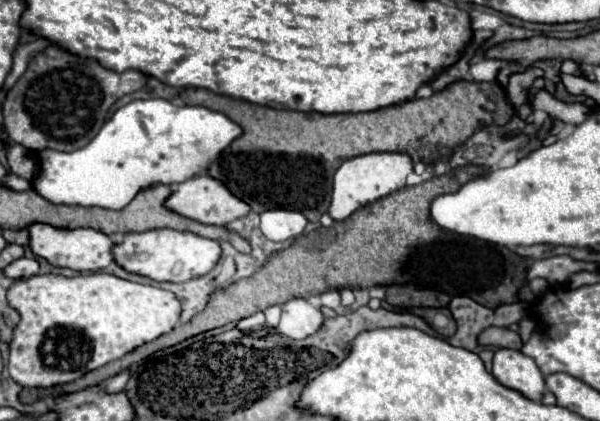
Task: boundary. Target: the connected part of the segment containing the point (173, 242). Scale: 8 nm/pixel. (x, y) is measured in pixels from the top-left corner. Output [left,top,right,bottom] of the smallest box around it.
[113,228,221,282]

